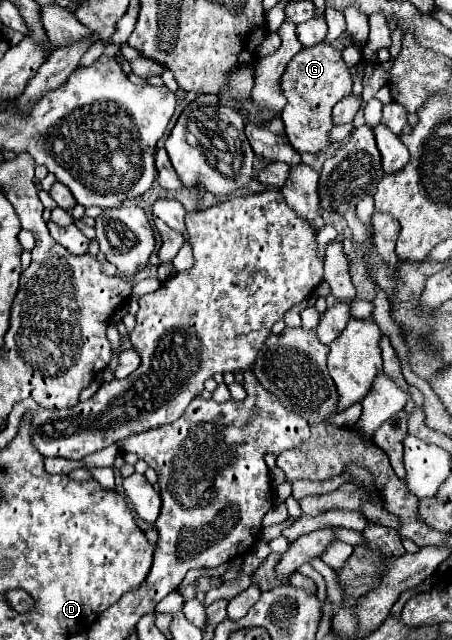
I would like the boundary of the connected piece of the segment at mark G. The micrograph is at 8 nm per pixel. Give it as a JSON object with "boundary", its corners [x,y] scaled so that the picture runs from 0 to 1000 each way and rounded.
{"boundary":[[[723,69],[662,78],[622,120],[622,142],[635,153],[635,166],[626,169],[622,184],[635,197],[635,216],[644,228],[662,238],[688,238],[697,244],[715,241],[732,225],[732,172],[754,153],[777,147],[777,116],[772,103],[754,91],[754,81]]]}

